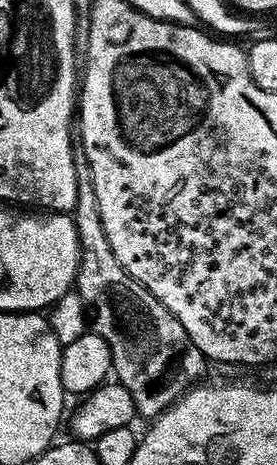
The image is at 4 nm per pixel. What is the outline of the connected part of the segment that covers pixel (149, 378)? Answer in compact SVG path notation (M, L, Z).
M81 154L75 155L74 165L78 190L72 215L82 247L76 291L86 306L89 331L100 334L100 338L108 342L108 350L112 350L113 375L117 383L122 384L124 390L128 390L128 394L132 394L135 413L139 417L155 418L165 412L174 401L179 400L183 392L197 385L205 377L202 375L206 372L208 361L202 351L188 338L184 326L180 326L180 322L171 314L168 306L157 300L143 284L133 280L124 270L124 266L116 262L116 254L112 254L112 246L108 246L108 234L104 234L104 222L100 222L100 202L96 202L96 186L92 186L92 170L85 156Z

